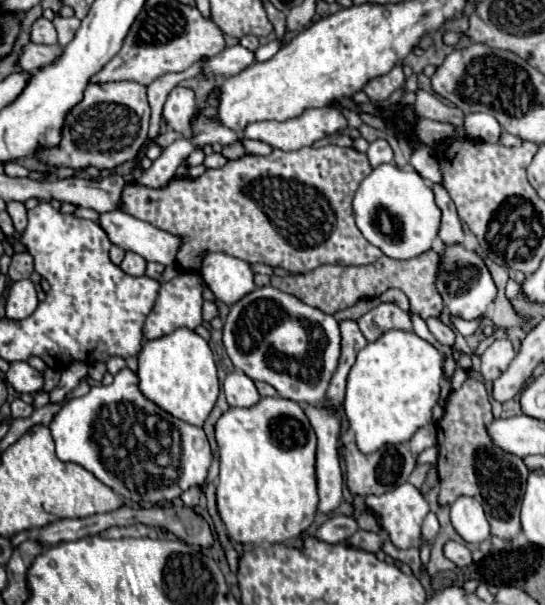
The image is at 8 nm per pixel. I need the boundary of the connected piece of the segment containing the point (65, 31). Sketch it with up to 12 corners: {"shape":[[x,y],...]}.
{"shape":[[56,17],[58,43],[68,45],[74,39],[80,19]]}

